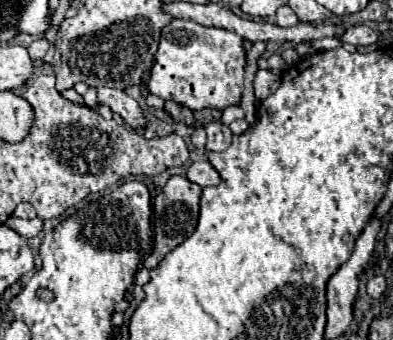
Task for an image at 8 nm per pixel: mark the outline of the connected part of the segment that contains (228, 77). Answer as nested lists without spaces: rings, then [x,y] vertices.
[[[171,20],[161,30],[159,50],[147,88],[151,94],[163,100],[173,100],[189,110],[225,110],[227,106],[241,102],[245,64],[243,40],[235,32],[205,28],[193,20]]]

